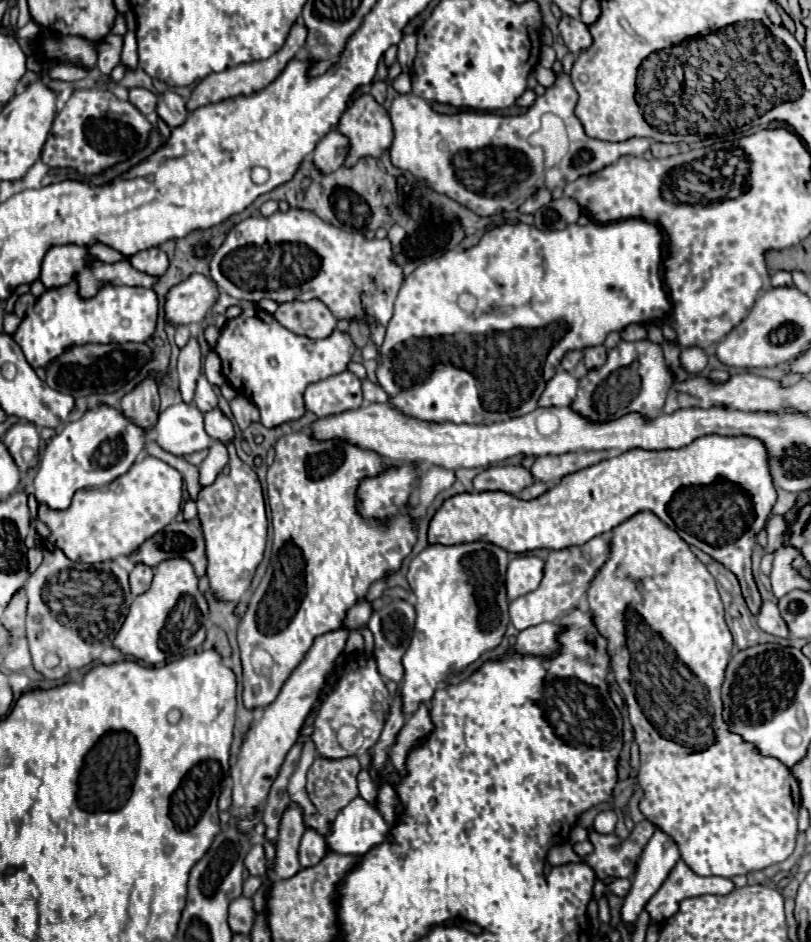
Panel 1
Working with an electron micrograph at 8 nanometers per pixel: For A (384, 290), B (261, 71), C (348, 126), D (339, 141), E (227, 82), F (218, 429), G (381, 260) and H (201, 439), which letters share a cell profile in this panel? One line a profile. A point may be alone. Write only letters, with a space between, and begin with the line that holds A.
A G
B E
C
D
F
H

